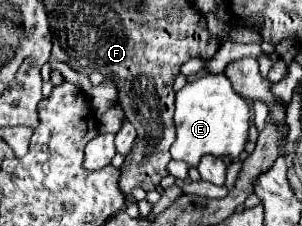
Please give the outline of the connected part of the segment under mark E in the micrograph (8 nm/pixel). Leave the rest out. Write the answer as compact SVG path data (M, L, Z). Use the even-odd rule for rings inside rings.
M203 75L191 83L187 83L177 93L175 105L175 127L177 139L171 145L173 159L185 161L191 167L197 167L203 181L223 185L227 163L217 157L237 159L247 143L251 125L251 105L245 97L241 97L233 87L227 75ZM213 155L213 157L211 157ZM203 157L203 159L201 159ZM201 159L201 163L199 163Z

